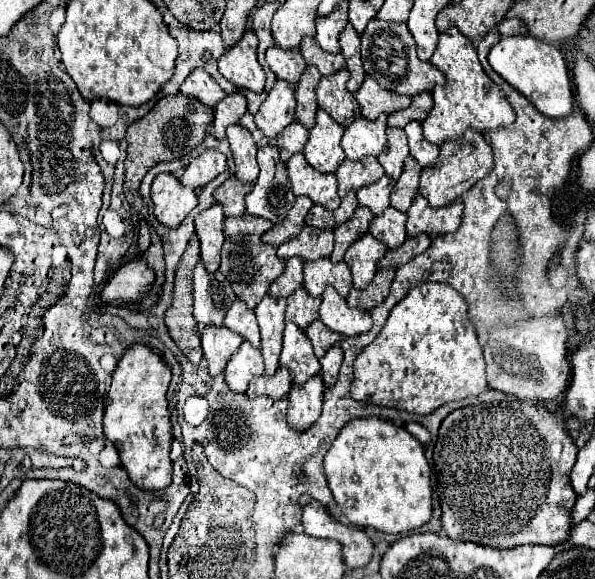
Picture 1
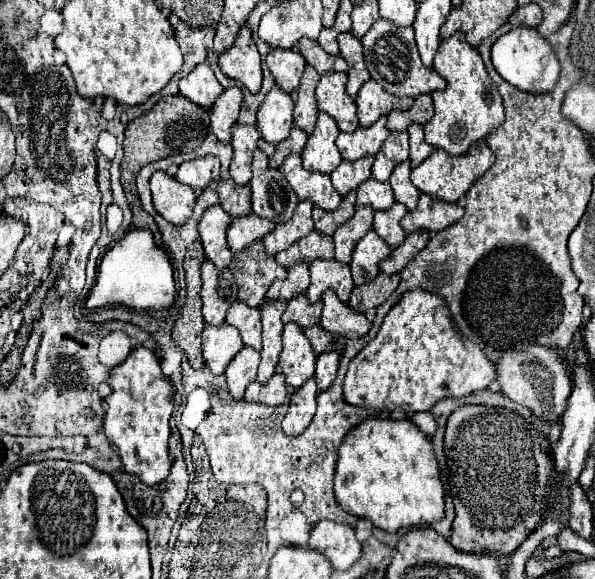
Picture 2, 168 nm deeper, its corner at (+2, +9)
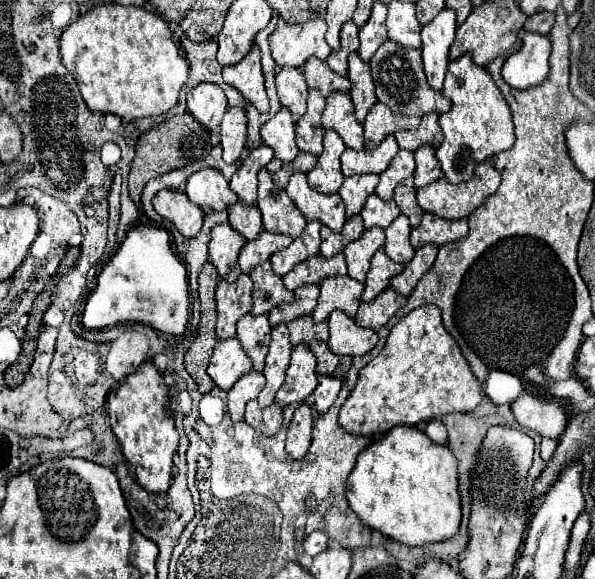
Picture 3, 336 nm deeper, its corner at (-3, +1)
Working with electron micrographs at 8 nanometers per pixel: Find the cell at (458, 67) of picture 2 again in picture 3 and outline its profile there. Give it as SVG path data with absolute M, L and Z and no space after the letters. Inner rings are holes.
M469 54L459 56L449 62L445 86L441 90L453 104L451 110L439 116L439 126L443 130L443 142L437 148L437 160L449 182L469 180L477 162L483 162L501 150L509 150L515 142L511 110L501 96L499 88L491 80L489 72L475 64Z

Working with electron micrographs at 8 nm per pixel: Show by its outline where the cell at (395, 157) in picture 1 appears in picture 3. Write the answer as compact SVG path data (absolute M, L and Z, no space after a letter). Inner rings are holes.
M399 150L397 156L391 160L389 168L379 174L381 180L379 180L379 186L377 186L375 194L377 194L379 198L383 198L383 200L389 200L389 198L393 196L395 186L397 186L403 178L411 176L413 170L415 170L413 152L411 152L411 150Z

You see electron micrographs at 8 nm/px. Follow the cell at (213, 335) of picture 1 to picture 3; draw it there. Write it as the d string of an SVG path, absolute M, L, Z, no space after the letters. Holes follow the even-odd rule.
M237 338L217 342L211 362L207 366L207 372L213 378L215 386L219 386L221 390L229 390L249 370L251 358L245 354Z

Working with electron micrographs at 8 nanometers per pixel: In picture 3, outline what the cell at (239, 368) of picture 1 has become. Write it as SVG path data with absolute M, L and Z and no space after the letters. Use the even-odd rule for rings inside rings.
M257 370L243 374L235 382L235 386L227 394L227 410L229 410L229 416L231 416L233 422L243 418L245 404L249 400L257 398L259 392L263 390L263 386L265 386L265 376L263 376L263 372L257 372Z

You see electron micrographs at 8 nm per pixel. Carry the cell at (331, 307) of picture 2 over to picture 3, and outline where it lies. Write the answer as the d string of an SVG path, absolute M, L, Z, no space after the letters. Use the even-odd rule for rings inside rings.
M333 310L329 320L329 348L335 354L361 356L377 344L377 334L371 328L361 328L351 316L341 310Z

